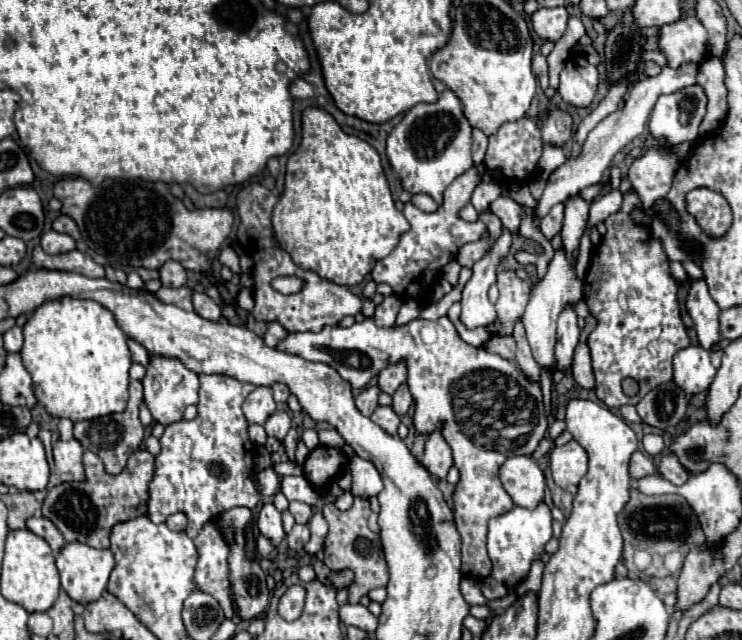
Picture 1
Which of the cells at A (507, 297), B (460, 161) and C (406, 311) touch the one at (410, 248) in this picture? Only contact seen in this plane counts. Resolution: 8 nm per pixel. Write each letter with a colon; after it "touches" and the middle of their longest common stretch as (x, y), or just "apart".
A: apart
B: touches (452, 181)
C: touches (414, 300)

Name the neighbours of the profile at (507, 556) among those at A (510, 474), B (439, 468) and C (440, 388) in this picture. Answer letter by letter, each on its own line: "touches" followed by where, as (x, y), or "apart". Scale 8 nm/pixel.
A: touches (530, 508)
B: apart
C: touches (485, 540)

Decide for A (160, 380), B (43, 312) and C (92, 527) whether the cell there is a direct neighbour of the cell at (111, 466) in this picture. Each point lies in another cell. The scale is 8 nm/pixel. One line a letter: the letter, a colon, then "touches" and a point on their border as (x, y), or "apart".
A: touches (143, 390)
B: touches (112, 413)
C: touches (103, 464)

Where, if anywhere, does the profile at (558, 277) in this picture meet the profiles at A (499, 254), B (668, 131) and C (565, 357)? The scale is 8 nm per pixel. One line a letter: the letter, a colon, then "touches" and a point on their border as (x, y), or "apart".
A: apart
B: apart
C: touches (556, 333)

